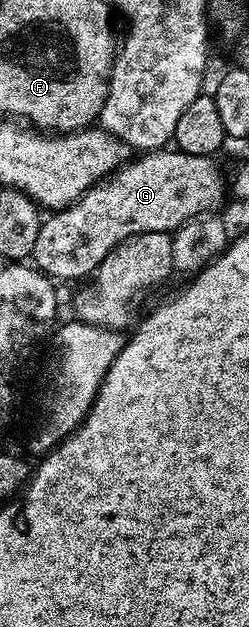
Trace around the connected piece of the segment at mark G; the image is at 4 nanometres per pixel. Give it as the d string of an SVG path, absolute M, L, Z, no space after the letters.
M158 149L137 158L118 167L104 181L90 187L70 207L54 210L50 214L53 216L50 219L48 216L42 222L31 259L50 279L60 281L60 279L81 279L84 275L85 278L92 276L97 266L104 261L107 253L111 253L115 245L130 239L133 235L160 231L176 232L177 228L196 219L198 215L217 209L225 199L225 191L227 195L227 179L217 172L212 158L188 155L187 152L176 149Z

